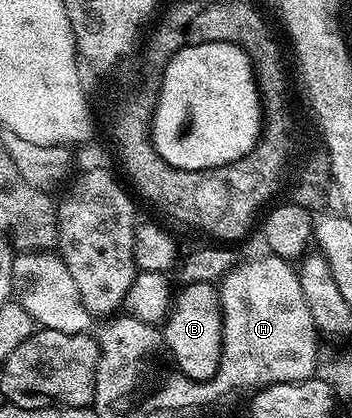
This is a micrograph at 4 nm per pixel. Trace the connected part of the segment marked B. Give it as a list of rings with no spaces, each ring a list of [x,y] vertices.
[[[186,283],[176,292],[175,298],[173,300],[173,306],[163,324],[163,343],[164,346],[169,346],[169,351],[173,354],[173,359],[177,362],[176,370],[182,375],[191,377],[195,381],[207,381],[212,375],[217,372],[219,365],[221,364],[221,349],[225,342],[225,326],[221,320],[221,296],[219,294],[218,288],[214,286],[213,283]]]

